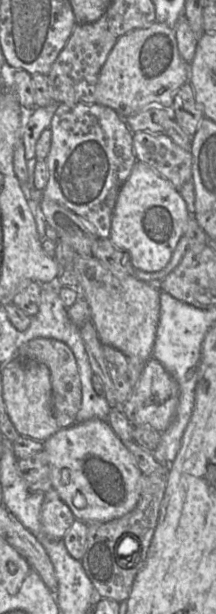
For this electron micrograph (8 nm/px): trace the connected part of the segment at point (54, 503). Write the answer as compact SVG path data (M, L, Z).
M52 488L44 494L40 519L43 530L48 537L63 540L75 517L56 490Z

